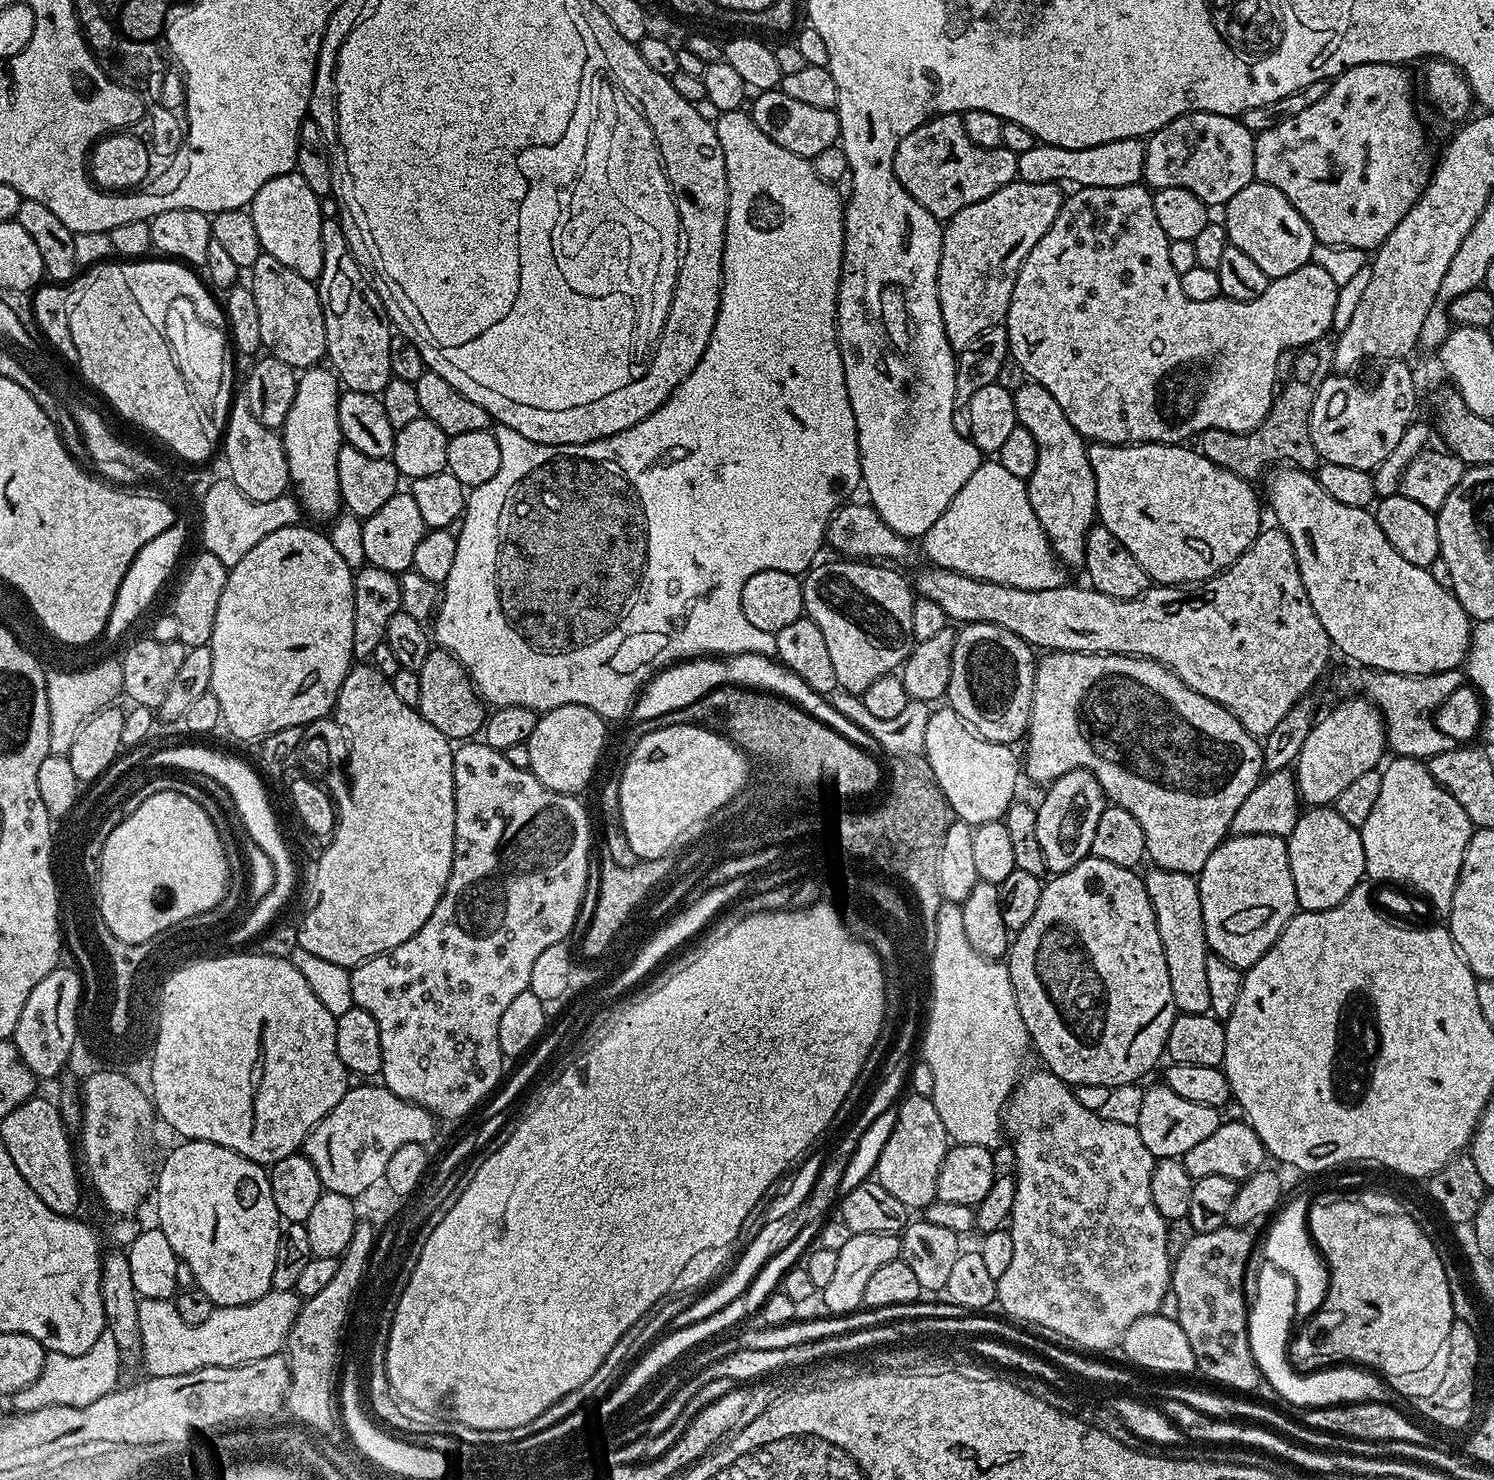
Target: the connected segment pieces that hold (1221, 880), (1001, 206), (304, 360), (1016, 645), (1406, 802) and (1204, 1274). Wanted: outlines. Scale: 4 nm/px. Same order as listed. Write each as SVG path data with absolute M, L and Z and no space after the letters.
M1246 834L1245 836L1229 835L1206 858L1206 866L1198 874L1200 897L1202 898L1202 922L1206 930L1208 947L1211 955L1221 956L1241 970L1247 970L1274 946L1282 930L1292 921L1298 911L1294 874L1290 874L1288 842L1283 836L1270 834Z
M1017 178L1011 184L994 190L990 198L982 198L982 202L966 206L966 210L958 210L958 214L954 214L943 225L944 241L938 266L938 302L940 327L946 330L949 349L959 350L970 346L978 334L997 327L1007 317L1010 298L1014 294L1014 282L1026 254L1038 246L1038 238L1050 230L1064 204L1066 196L1060 190L1060 184L1031 184Z
M261 255L250 270L250 287L258 306L258 319L262 329L262 345L267 355L286 362L297 370L315 368L325 359L326 322L322 314L320 289L313 281L294 274L290 266L278 258Z
M966 624L956 632L947 703L977 736L1009 746L1028 730L1038 656L1021 636L993 624Z
M1396 756L1390 760L1383 765L1380 774L1382 787L1378 790L1374 810L1370 810L1370 818L1366 818L1359 829L1364 851L1364 871L1367 879L1372 882L1384 880L1380 882L1388 886L1404 886L1400 884L1408 883L1413 888L1409 889L1427 898L1435 911L1437 908L1440 914L1446 914L1452 909L1454 890L1462 870L1462 858L1466 854L1466 846L1470 842L1474 826L1466 810L1462 810L1462 806L1458 806L1458 802L1450 798L1445 788L1434 782L1425 761L1409 756Z
M1225 1226L1197 1232L1190 1242L1186 1242L1182 1254L1171 1261L1170 1288L1178 1298L1176 1320L1190 1341L1190 1350L1194 1350L1199 1375L1209 1376L1225 1384L1220 1385L1225 1389L1240 1394L1255 1393L1252 1391L1262 1384L1260 1368L1252 1357L1248 1337L1246 1273L1249 1271L1248 1259L1252 1256L1252 1231L1251 1227Z

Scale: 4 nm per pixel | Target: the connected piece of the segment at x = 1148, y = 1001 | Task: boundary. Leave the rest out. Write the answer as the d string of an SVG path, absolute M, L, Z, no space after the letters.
M1089 855L1082 862L1078 862L1070 870L1065 872L1057 872L1051 877L1052 881L1047 881L1042 890L1042 898L1038 898L1038 910L1034 910L1034 918L1030 918L1030 922L1026 922L1026 926L1021 932L1015 933L1014 939L1011 941L1010 947L1006 953L1006 963L1008 965L1008 973L1010 974L1010 982L1014 986L1014 994L1016 995L1016 1005L1022 1014L1022 1022L1028 1031L1028 1038L1034 1052L1044 1059L1043 1067L1054 1073L1058 1078L1062 1078L1070 1086L1080 1087L1082 1085L1102 1085L1107 1088L1116 1090L1118 1086L1126 1086L1136 1080L1140 1080L1156 1063L1159 1062L1160 1056L1165 1055L1168 1047L1168 1031L1170 1026L1177 1018L1176 1003L1174 1002L1174 994L1170 990L1170 970L1166 970L1166 954L1162 950L1162 938L1158 938L1158 930L1156 929L1156 919L1154 918L1154 906L1150 906L1150 898L1146 894L1146 886L1143 879L1137 875L1133 869L1123 868L1122 866L1114 866L1114 862L1106 862L1106 858L1098 858L1097 856Z

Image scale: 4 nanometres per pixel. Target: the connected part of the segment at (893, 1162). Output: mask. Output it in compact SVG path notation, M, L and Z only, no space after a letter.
M908 1094L899 1101L896 1111L896 1121L886 1146L882 1148L881 1156L877 1160L874 1171L874 1180L886 1190L898 1198L899 1202L909 1210L922 1210L926 1205L936 1199L936 1187L938 1186L938 1170L942 1170L942 1158L946 1158L950 1147L950 1141L946 1134L946 1126L942 1126L942 1117L934 1106L931 1096L917 1096Z

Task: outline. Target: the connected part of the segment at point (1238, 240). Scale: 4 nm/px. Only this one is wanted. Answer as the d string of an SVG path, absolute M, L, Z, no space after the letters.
M1253 182L1247 184L1228 204L1223 205L1222 223L1228 232L1228 243L1242 254L1248 255L1262 269L1269 280L1277 280L1286 274L1294 274L1302 266L1311 261L1311 251L1317 242L1306 218L1290 206L1286 194L1282 190L1274 190L1274 186Z

